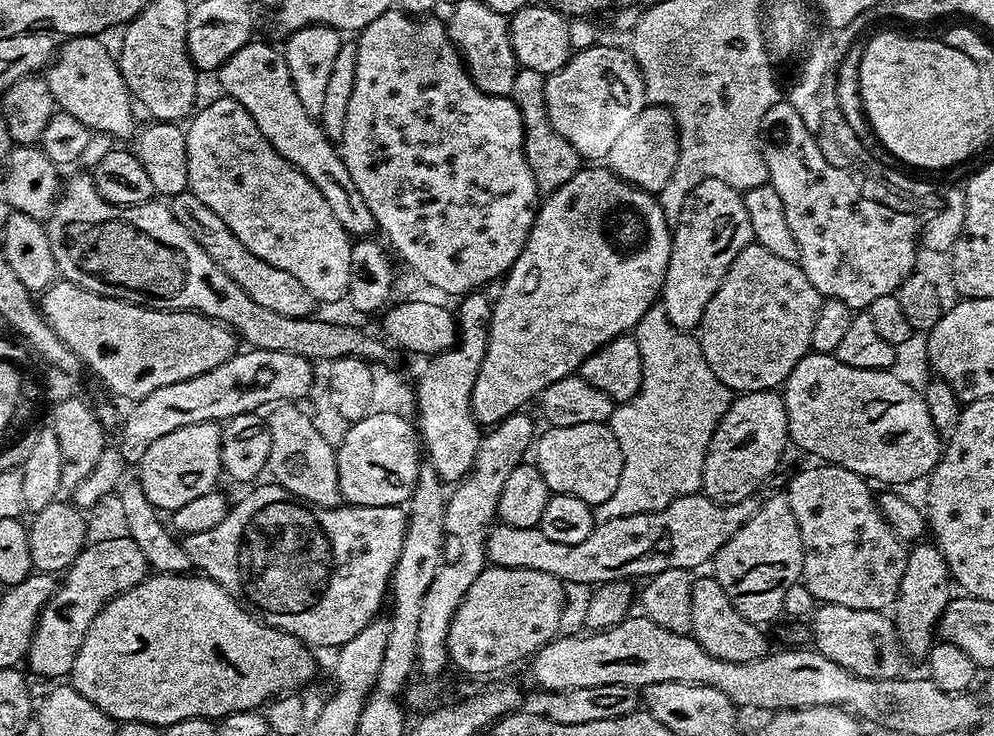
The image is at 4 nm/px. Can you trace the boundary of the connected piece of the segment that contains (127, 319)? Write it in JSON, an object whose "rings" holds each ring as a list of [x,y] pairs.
{"rings":[[[63,278],[45,288],[42,299],[45,319],[58,336],[74,350],[81,365],[89,368],[114,395],[125,396],[129,402],[146,398],[162,386],[186,382],[188,378],[198,378],[200,374],[222,366],[222,362],[232,359],[238,352],[238,340],[232,329],[210,319],[209,316],[201,316],[198,312],[169,312],[129,304],[126,300],[94,294]]]}

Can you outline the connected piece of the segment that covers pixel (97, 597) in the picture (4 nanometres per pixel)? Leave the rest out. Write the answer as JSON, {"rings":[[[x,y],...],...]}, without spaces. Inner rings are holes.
{"rings":[[[129,535],[89,543],[76,556],[72,567],[63,573],[62,583],[41,610],[26,664],[40,676],[67,677],[96,615],[109,600],[138,586],[149,572],[150,567],[142,550]]]}

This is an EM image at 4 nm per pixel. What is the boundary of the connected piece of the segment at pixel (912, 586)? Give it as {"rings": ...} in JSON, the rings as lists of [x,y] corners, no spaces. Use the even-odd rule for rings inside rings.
{"rings":[[[920,542],[913,548],[916,549],[907,553],[908,561],[900,583],[900,595],[896,597],[894,605],[894,623],[896,635],[900,637],[905,653],[909,657],[924,658],[934,643],[934,633],[940,623],[940,616],[944,613],[944,607],[953,599],[954,581],[946,558],[935,543]]]}

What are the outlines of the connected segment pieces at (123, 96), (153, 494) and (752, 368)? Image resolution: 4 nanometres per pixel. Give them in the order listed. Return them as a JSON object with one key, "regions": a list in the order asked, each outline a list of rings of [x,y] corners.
{"regions":[[[[95,36],[65,39],[59,45],[54,63],[47,69],[46,79],[50,94],[54,94],[57,105],[63,111],[78,118],[78,122],[92,129],[93,133],[109,132],[124,140],[132,131],[137,131],[136,120],[132,117],[134,100],[120,73],[117,57],[108,53],[108,48],[102,41]]],[[[216,422],[182,426],[174,430],[174,434],[166,434],[166,438],[158,438],[158,442],[149,446],[138,465],[138,481],[153,507],[171,514],[178,506],[186,506],[186,502],[202,498],[202,494],[219,485],[216,483],[222,477],[220,428]]],[[[758,243],[747,244],[734,258],[722,286],[710,298],[706,314],[698,329],[700,349],[720,383],[726,385],[733,393],[771,392],[779,389],[788,375],[798,366],[802,357],[808,355],[812,347],[812,335],[822,303],[820,292],[806,278],[799,263],[778,258],[770,254]]]]}

